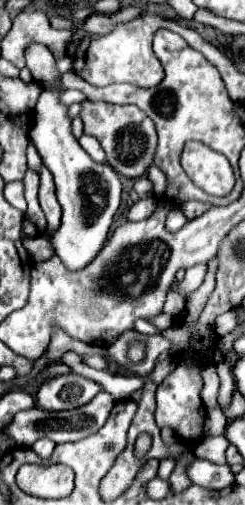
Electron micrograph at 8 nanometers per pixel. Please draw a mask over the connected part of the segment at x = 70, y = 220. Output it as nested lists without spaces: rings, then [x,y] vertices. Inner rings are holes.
[[[42,92],[34,108],[30,140],[54,176],[56,198],[62,206],[62,224],[52,236],[52,246],[56,250],[56,256],[70,270],[80,270],[100,254],[100,248],[104,248],[108,240],[112,218],[120,206],[122,184],[110,166],[94,162],[80,148],[70,132],[70,118],[66,112],[68,108],[60,104],[56,92]]]

